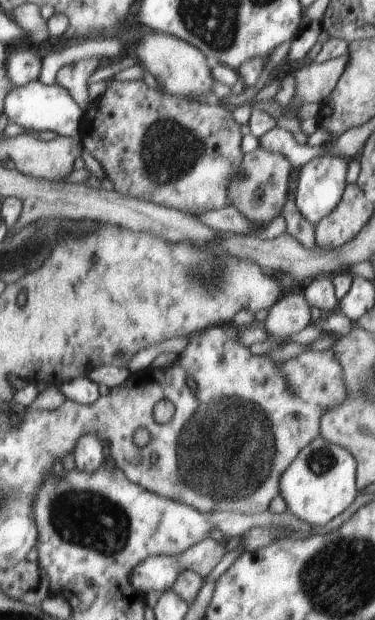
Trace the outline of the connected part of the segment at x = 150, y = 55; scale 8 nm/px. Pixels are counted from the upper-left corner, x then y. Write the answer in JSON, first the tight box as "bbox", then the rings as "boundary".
{"bbox":[136,31,215,102],"boundary":[[[150,31],[140,37],[136,45],[136,53],[139,64],[152,74],[163,94],[200,102],[199,97],[210,93],[213,89],[215,81],[206,65],[204,53],[193,44],[186,43],[174,35],[166,35],[166,32],[161,31]]]}

